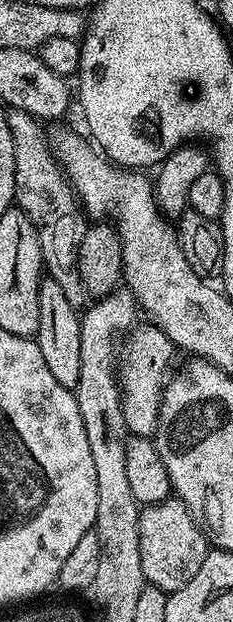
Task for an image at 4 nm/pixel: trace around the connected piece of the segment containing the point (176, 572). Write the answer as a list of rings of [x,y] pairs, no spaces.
[[[170,496],[142,509],[139,516],[139,560],[143,560],[143,576],[148,585],[164,590],[166,595],[175,593],[193,579],[195,572],[199,572],[199,567],[210,552],[211,543],[200,521],[183,505],[180,498]]]

